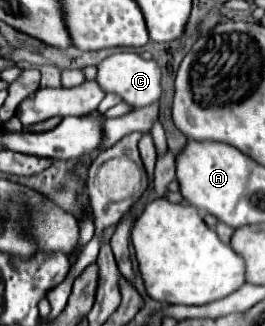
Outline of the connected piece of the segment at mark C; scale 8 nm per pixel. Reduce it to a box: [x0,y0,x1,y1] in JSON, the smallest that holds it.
[96,52,162,108]

